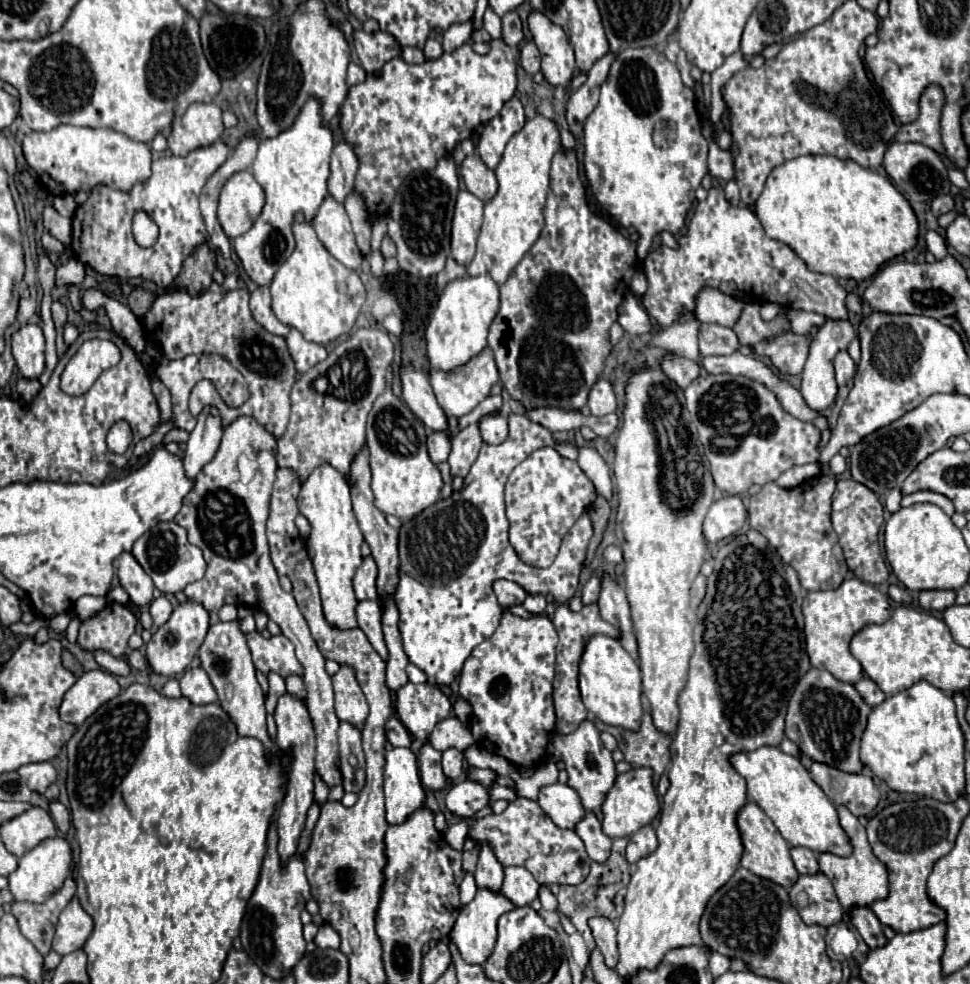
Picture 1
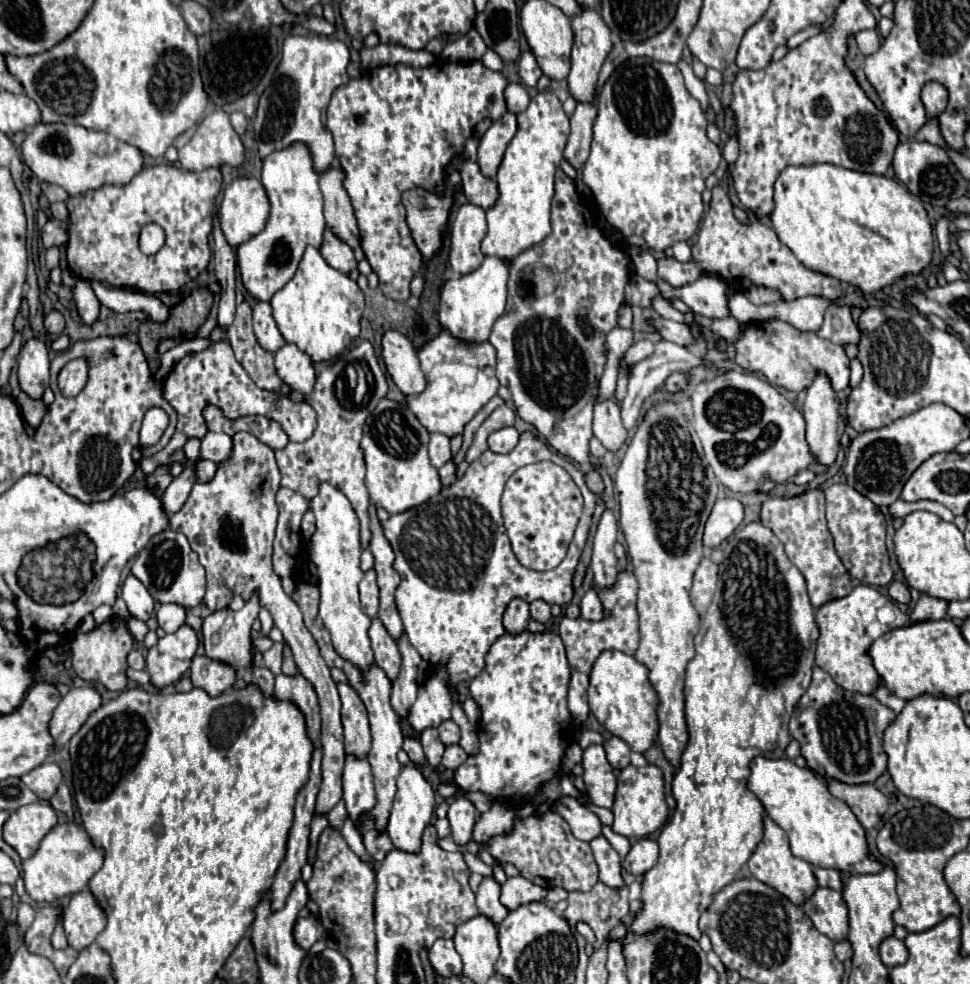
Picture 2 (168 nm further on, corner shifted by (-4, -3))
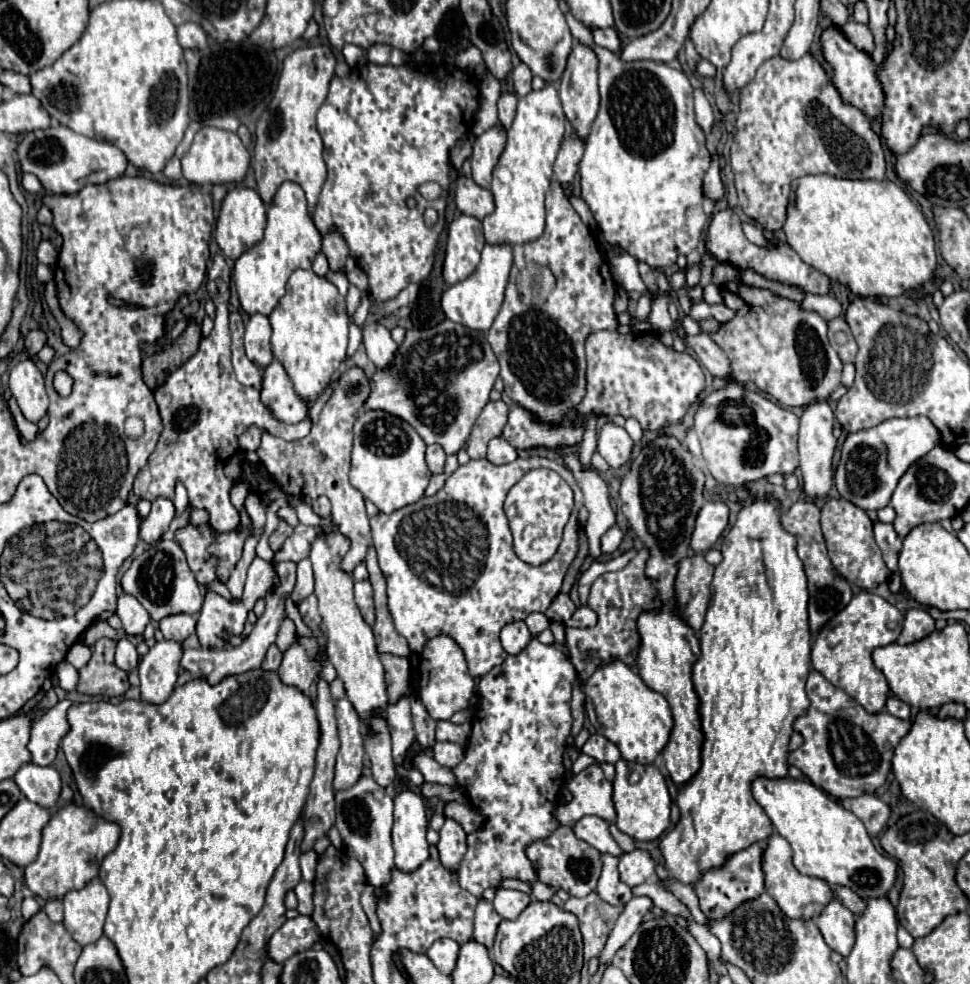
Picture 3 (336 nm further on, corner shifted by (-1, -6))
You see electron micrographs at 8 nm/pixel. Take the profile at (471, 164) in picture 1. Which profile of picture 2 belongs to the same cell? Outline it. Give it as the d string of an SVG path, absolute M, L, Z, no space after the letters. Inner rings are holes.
M464 161L460 169L462 177L462 191L468 203L478 205L482 209L490 209L498 199L498 185L494 179L488 179L480 173L478 165L472 161Z

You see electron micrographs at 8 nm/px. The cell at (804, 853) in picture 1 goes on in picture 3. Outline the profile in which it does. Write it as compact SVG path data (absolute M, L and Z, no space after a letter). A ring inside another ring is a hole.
M831 886L831 890L833 890L833 896L835 896L843 906L847 906L853 914L861 914L861 912L863 912L863 908L865 908L863 900L861 900L851 888L847 888L847 886Z

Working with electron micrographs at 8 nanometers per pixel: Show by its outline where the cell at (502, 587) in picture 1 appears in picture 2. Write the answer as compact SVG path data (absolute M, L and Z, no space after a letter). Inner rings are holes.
M522 599L510 601L506 613L504 613L504 629L510 635L518 635L528 629L530 613L528 613L528 603Z

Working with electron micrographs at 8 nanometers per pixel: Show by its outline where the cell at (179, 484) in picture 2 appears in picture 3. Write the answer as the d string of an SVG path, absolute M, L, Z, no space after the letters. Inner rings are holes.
M159 498L153 502L149 516L141 524L141 538L149 544L161 540L161 536L167 532L171 520L175 518L175 504L173 500Z

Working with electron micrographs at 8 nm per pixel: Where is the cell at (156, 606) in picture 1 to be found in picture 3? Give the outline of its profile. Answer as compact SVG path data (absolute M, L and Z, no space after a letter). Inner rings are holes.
M175 614L175 616L165 616L159 620L159 630L167 640L177 640L183 642L189 634L195 632L195 618L189 614Z

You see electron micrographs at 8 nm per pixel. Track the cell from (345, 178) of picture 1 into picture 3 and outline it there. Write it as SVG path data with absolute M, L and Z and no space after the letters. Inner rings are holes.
M331 228L323 236L323 254L327 256L331 270L343 270L345 268L349 248L347 248L347 242L343 240L343 236L337 232L337 228Z

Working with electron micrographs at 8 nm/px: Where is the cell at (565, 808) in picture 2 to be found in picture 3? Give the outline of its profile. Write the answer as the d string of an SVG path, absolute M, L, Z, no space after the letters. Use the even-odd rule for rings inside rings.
M583 816L581 820L575 822L573 832L579 840L587 842L589 846L597 848L599 852L607 852L613 856L621 856L621 848L617 846L617 842L613 840L613 836L609 834L609 822L605 822L599 816Z

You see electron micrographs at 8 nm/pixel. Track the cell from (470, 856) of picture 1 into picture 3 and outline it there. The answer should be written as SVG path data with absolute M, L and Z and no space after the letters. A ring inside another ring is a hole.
M447 802L443 814L449 816L449 818L455 818L463 826L463 830L467 834L477 832L479 828L483 828L483 816L473 806L465 806L465 804L457 804L457 802Z

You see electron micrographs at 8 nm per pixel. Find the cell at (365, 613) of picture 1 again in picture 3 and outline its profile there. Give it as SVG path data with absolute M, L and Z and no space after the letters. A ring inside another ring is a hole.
M379 654L379 660L385 668L385 684L389 702L397 702L407 692L409 680L409 660L391 654Z

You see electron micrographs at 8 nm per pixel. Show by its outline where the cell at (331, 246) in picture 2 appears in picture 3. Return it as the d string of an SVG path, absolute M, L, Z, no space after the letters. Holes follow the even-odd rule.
M319 252L317 254L317 258L313 260L313 272L317 274L317 276L325 276L325 274L329 274L331 272L331 268L329 268L329 264L327 264L327 256L323 254L323 252Z

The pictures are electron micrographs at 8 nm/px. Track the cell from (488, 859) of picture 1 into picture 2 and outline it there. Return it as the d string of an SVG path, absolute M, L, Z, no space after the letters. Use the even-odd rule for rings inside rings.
M484 877L480 889L476 891L476 907L480 915L486 915L494 925L500 925L508 915L508 909L500 903L500 885L492 877Z

